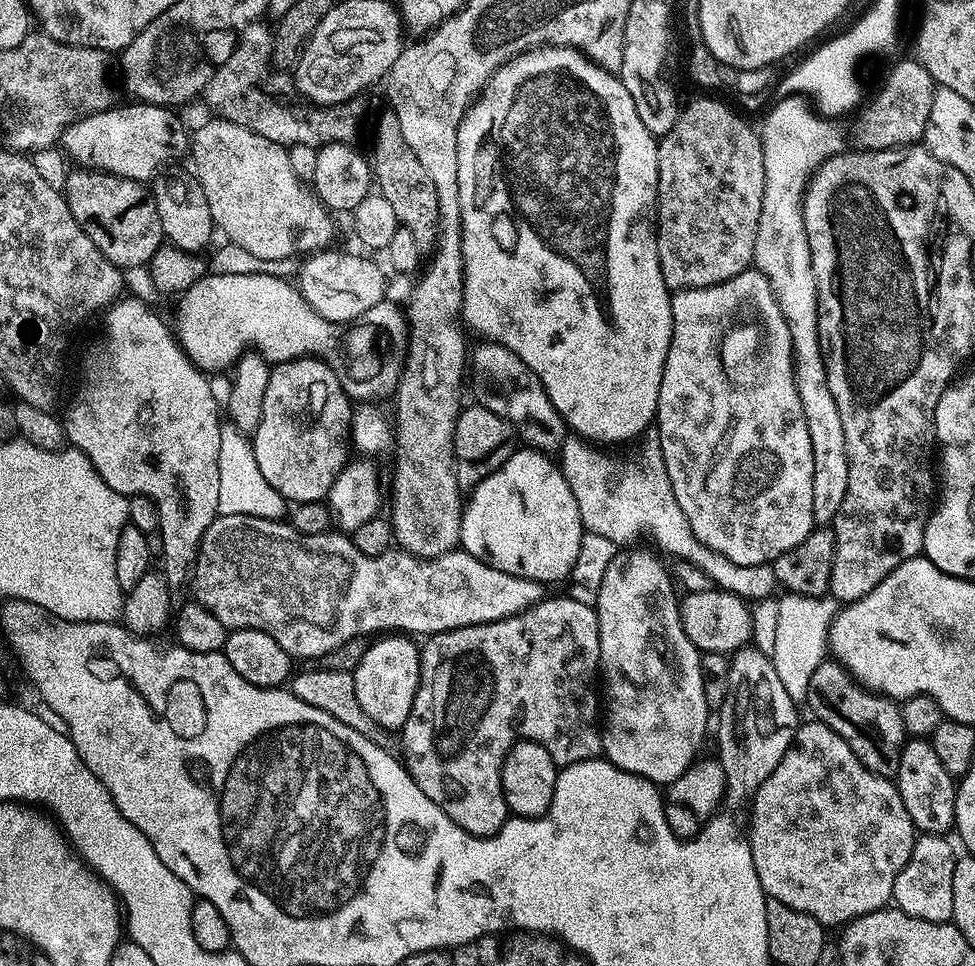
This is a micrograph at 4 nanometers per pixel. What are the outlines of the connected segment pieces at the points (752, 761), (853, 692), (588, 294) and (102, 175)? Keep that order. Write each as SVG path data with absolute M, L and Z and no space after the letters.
M743 646L737 648L731 653L730 659L726 664L726 691L724 694L724 704L718 709L720 716L720 725L715 725L714 736L720 743L720 753L718 759L724 766L728 774L728 790L726 793L727 807L736 808L740 803L751 801L756 795L758 786L766 782L766 778L782 762L782 754L792 745L792 739L796 737L798 719L796 720L796 710L798 704L793 701L784 686L781 679L775 673L771 659L764 656L753 646Z
M828 658L810 677L806 708L821 724L830 726L830 730L850 746L850 750L854 750L858 762L862 762L866 770L879 776L896 777L906 739L897 701L857 684L841 664Z
M534 46L534 47L531 47L531 48L530 48L530 49L529 49L529 50L525 50L525 51L522 51L522 52L519 52L519 53L518 53L518 55L516 55L516 56L514 56L514 57L512 57L512 59L511 59L511 60L507 60L507 61L505 61L505 63L504 63L504 64L503 64L503 65L501 65L501 67L500 67L500 68L498 68L498 69L496 69L496 71L495 71L495 72L493 72L493 73L492 73L492 75L491 75L491 76L489 76L489 78L488 78L488 80L487 80L487 81L485 81L485 83L484 83L484 84L483 84L483 87L482 87L482 88L481 88L481 89L480 89L480 91L479 91L479 93L478 93L478 95L477 95L477 96L476 96L476 97L475 97L475 99L473 99L473 100L472 100L472 101L471 101L471 103L469 103L469 105L468 105L468 111L467 111L467 112L465 112L465 113L464 113L464 117L463 117L463 118L462 118L462 122L461 122L461 123L460 123L460 129L459 129L459 130L458 130L458 142L457 142L457 143L456 143L456 149L457 149L457 150L458 150L458 202L459 202L459 203L460 203L460 225L461 225L461 226L462 226L462 234L461 234L461 235L460 235L460 237L461 237L461 238L462 238L462 250L463 250L463 251L464 251L464 263L465 263L465 265L466 265L466 268L467 268L467 271L465 271L465 273L464 273L464 303L463 303L463 305L462 305L462 320L463 320L463 323L464 323L464 324L465 324L465 325L467 325L467 324L466 324L466 323L468 323L468 324L469 324L469 326L470 326L470 327L472 327L472 328L473 328L473 330L474 330L474 331L476 331L476 332L477 332L477 334L478 334L478 335L480 335L480 338L483 338L483 339L484 339L484 340L485 340L485 341L488 341L488 342L495 342L495 343L497 343L497 344L501 344L501 345L502 345L502 346L506 346L506 347L507 347L507 348L508 348L508 349L510 349L510 351L512 351L512 352L513 352L513 353L514 353L514 354L518 354L518 358L522 358L522 362L526 362L526 366L530 366L530 370L534 370L534 374L538 374L538 378L539 378L539 379L540 379L540 381L541 381L541 382L542 382L542 386L543 386L543 387L544 387L544 389L545 389L545 390L546 390L546 394L547 394L547 395L548 395L548 397L549 397L549 398L550 398L550 400L551 400L551 402L552 402L552 405L554 405L554 407L556 407L556 409L557 409L557 410L558 410L558 414L559 414L559 415L560 415L560 417L562 417L562 419L564 419L564 423L565 423L565 424L567 424L567 425L568 425L568 427L569 427L569 429L571 429L571 431L572 431L572 432L573 432L573 433L575 433L575 435L577 435L577 436L579 436L579 437L581 437L581 438L585 438L585 439L588 439L588 440L595 440L595 441L598 441L598 442L604 442L604 441L600 441L600 440L626 440L626 439L628 439L628 438L629 438L629 437L630 437L630 436L634 436L634 435L636 435L636 434L637 434L637 433L638 433L638 432L640 432L640 431L642 431L642 430L643 430L643 428L644 428L644 427L646 427L646 426L647 426L647 424L649 424L649 425L651 425L651 424L652 424L652 423L653 423L653 421L655 421L655 419L656 419L656 407L657 407L657 406L658 406L658 390L659 390L659 389L660 389L660 387L661 387L661 386L662 386L662 370L663 370L663 369L664 369L664 367L665 367L665 366L666 366L666 354L667 354L667 353L668 353L668 351L669 351L669 350L670 350L670 338L671 338L671 337L672 337L672 296L671 296L671 295L670 295L670 290L669 290L669 288L668 288L668 287L667 287L667 286L666 286L666 282L665 282L665 281L664 281L664 279L663 279L663 278L662 278L662 270L661 270L661 269L660 269L660 263L659 263L659 262L658 262L658 246L657 246L657 245L656 245L656 191L657 191L657 190L658 190L658 150L657 150L657 149L656 149L656 146L657 146L657 143L658 143L658 140L657 140L657 137L655 137L655 136L653 136L653 135L652 135L652 132L651 132L651 131L650 131L650 130L646 130L646 126L642 126L642 118L638 118L638 110L637 110L637 109L636 109L636 107L635 107L635 106L634 106L634 98L630 98L630 90L626 90L626 86L625 86L625 85L624 85L624 83L622 83L622 82L621 82L621 80L620 80L620 77L619 77L619 75L616 75L616 74L613 74L613 73L611 73L611 72L607 72L607 71L606 71L606 69L605 69L605 68L600 68L600 67L599 67L599 66L597 66L597 64L596 64L596 63L595 63L595 62L594 62L594 61L593 61L593 60L590 60L590 59L588 59L588 57L587 57L587 56L585 56L585 55L584 55L584 53L583 53L583 52L579 52L579 50L577 50L577 48L566 48L566 47L563 47L563 46Z
M72 170L67 173L62 191L64 201L70 206L70 214L74 218L74 222L78 222L78 226L82 226L82 230L88 235L90 242L94 242L97 250L117 268L129 270L132 267L147 265L157 249L165 243L156 201L153 200L151 191L141 181L111 176L108 172Z

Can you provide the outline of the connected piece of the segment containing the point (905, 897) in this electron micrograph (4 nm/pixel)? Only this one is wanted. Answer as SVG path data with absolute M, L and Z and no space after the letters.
M944 834L917 835L914 850L894 882L892 900L895 907L926 922L946 924L951 921L954 914L954 866L958 852L952 849L948 839Z

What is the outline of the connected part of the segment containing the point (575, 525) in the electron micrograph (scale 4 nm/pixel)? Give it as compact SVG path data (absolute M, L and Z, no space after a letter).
M527 446L513 452L510 459L496 472L471 489L460 517L460 543L463 551L469 552L483 564L494 566L511 576L539 580L551 585L551 580L568 580L578 556L579 543L584 536L584 523L578 514L578 502L570 494L570 486L562 474L559 463L551 455L537 452Z

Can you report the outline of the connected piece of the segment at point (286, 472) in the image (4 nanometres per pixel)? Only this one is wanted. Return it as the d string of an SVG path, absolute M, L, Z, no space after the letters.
M323 359L287 360L285 364L277 364L269 371L266 398L262 398L262 418L251 441L254 458L258 458L258 470L262 470L266 482L270 482L270 486L274 486L274 490L278 490L285 501L308 503L323 501L327 497L338 474L350 460L348 444L350 448L350 429L353 427L351 406L350 398L344 393L344 385L338 382L335 372Z

